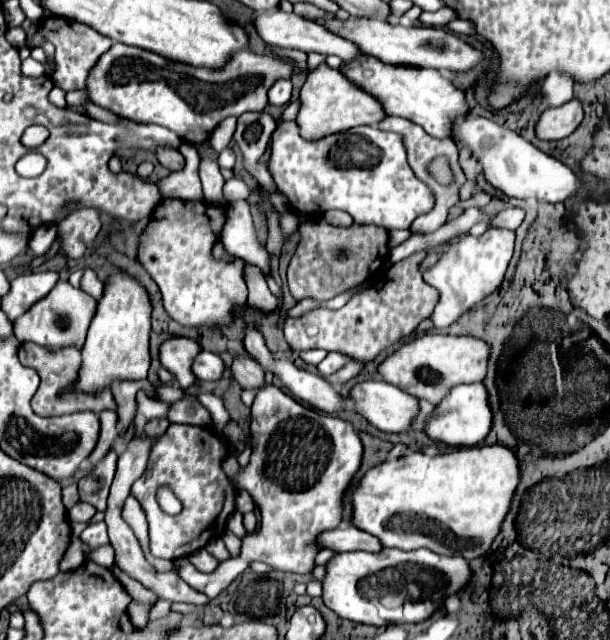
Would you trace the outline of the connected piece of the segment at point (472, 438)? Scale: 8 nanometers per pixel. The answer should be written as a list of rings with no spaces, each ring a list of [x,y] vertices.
[[[481,383],[453,387],[447,393],[447,399],[441,399],[435,405],[435,409],[433,409],[431,417],[427,417],[425,429],[423,429],[423,433],[431,441],[445,443],[451,447],[471,447],[471,445],[479,443],[481,439],[485,439],[489,431],[491,431],[491,409],[489,409],[489,401],[487,401],[487,391]]]

